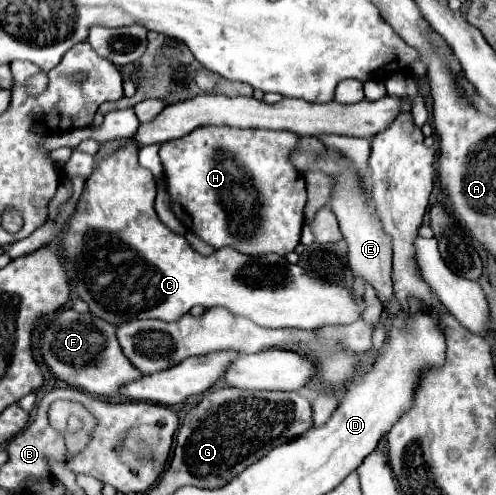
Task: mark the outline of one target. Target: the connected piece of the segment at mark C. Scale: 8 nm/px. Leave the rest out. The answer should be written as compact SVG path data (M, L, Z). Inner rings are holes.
M126 140L124 146L116 148L110 156L96 158L96 166L84 184L76 212L70 216L62 236L62 256L68 262L68 270L76 266L76 286L74 292L90 308L90 314L120 326L136 318L156 318L164 322L174 322L190 312L192 306L200 304L204 308L224 306L234 314L250 318L254 324L264 328L302 328L312 330L316 326L328 324L350 324L360 316L360 308L352 298L352 292L320 278L306 274L302 266L290 264L286 258L276 254L270 256L246 256L234 248L216 250L210 256L198 254L184 236L168 230L154 212L156 182L150 170L138 164L138 148L134 142Z

